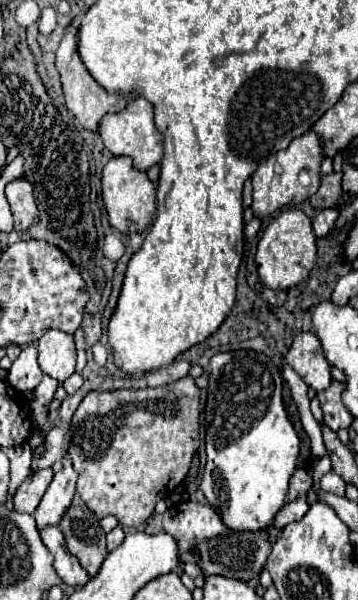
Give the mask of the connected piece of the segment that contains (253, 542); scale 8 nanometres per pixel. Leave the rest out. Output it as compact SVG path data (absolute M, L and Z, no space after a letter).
M304 495L304 497L298 497L294 501L288 501L278 511L272 525L262 529L262 531L230 531L222 523L220 515L210 505L182 501L174 507L170 507L162 515L152 515L152 521L148 521L144 531L158 533L162 529L162 531L168 531L170 535L174 535L178 539L178 545L180 545L180 561L186 563L186 561L192 561L192 557L194 557L206 575L222 575L222 577L230 577L230 579L238 579L238 581L248 583L250 579L260 577L260 573L266 567L266 561L270 557L270 551L276 543L270 539L270 529L274 529L274 527L284 529L288 523L302 519L308 509L310 509L310 503Z

